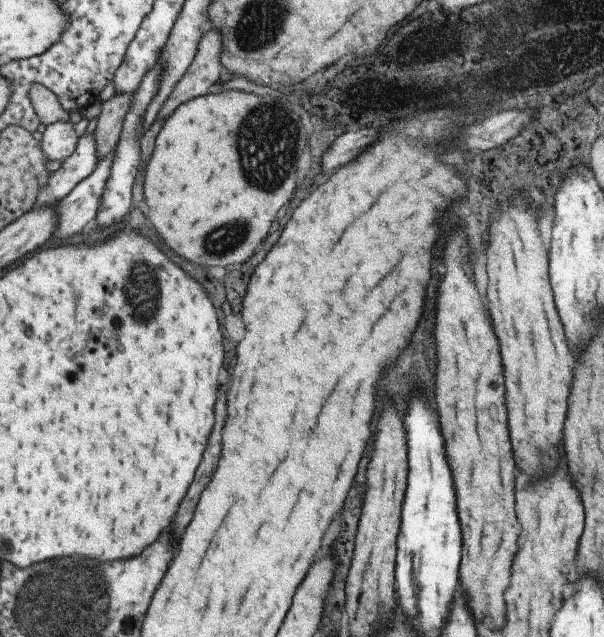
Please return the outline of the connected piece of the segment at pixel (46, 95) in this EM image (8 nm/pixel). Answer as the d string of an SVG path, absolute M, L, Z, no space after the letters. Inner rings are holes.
M39 85L31 86L28 100L37 116L38 123L45 127L58 121L68 122L68 113L60 108L53 90Z

